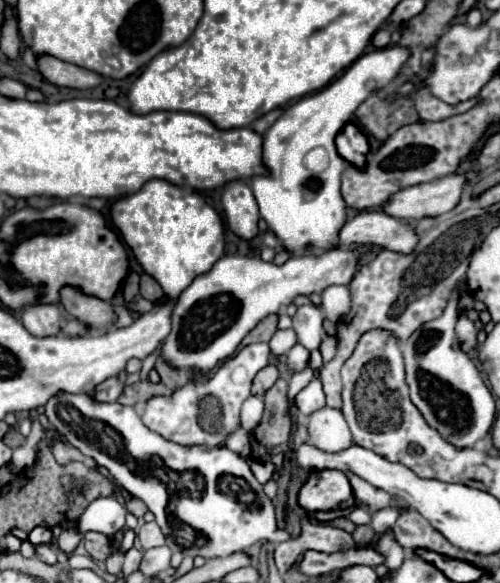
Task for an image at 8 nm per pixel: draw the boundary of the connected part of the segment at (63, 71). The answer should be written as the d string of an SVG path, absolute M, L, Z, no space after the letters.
M39 55L37 57L37 67L41 71L41 75L59 87L73 87L73 89L89 89L95 87L101 81L101 75L81 69L77 65L59 61L51 55Z

